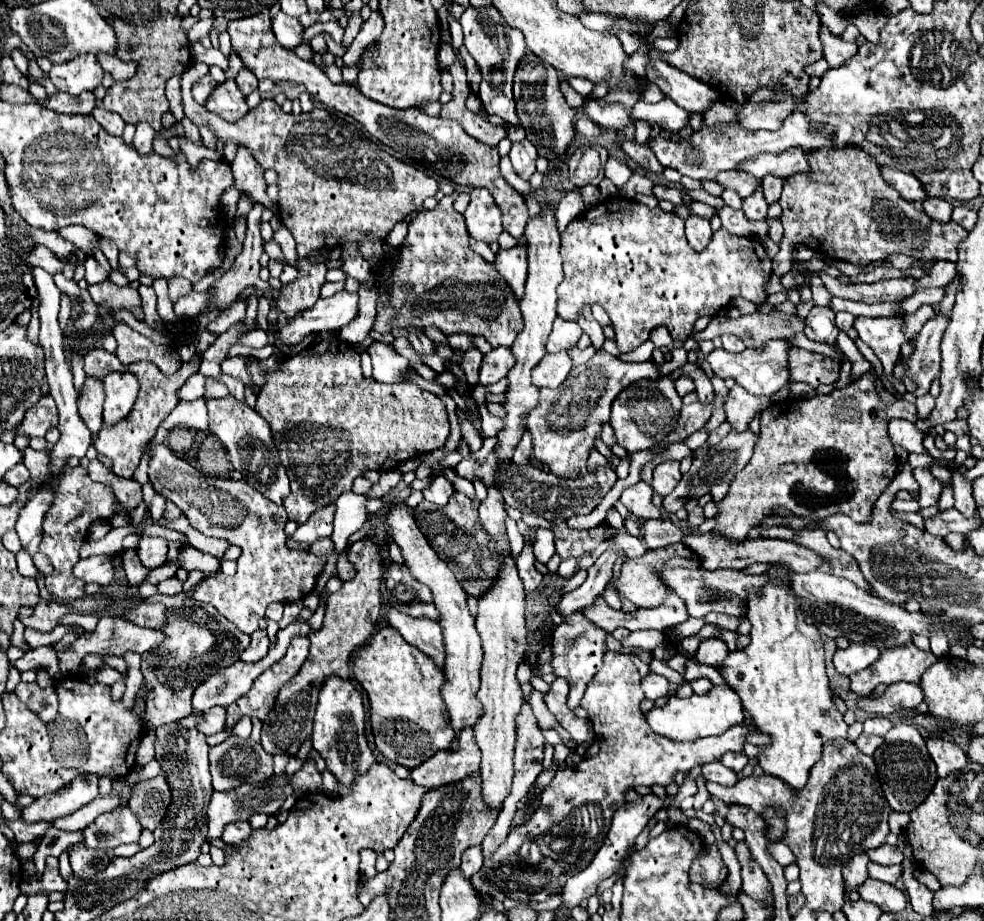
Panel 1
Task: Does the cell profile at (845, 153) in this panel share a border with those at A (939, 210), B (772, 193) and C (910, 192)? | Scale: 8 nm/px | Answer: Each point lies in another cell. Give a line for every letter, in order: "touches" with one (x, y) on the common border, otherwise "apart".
A: touches (934, 218)
B: touches (781, 190)
C: touches (892, 187)

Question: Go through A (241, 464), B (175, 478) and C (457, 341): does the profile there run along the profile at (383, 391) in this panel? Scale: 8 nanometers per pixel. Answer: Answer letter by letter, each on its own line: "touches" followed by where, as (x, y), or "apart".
A: touches (278, 452)
B: touches (285, 511)
C: apart

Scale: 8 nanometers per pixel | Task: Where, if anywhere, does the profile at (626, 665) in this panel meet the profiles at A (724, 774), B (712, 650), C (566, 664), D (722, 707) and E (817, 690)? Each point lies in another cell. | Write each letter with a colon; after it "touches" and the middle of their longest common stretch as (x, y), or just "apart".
A: touches (711, 762)
B: apart
C: touches (592, 677)
D: touches (688, 740)
E: touches (751, 723)

